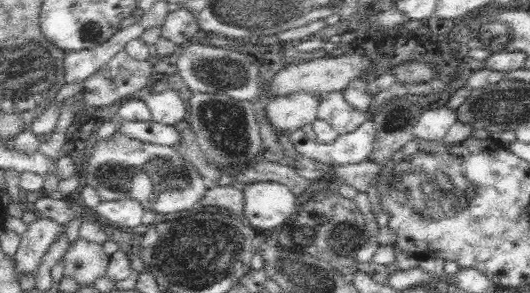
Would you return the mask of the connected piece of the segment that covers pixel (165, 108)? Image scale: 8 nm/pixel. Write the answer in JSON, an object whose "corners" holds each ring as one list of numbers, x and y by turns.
{"corners":[[166,89,162,92,151,91,147,94,138,90,131,98,141,99,151,111,151,120,156,123,163,123,175,126,184,119,186,95,173,89]]}

